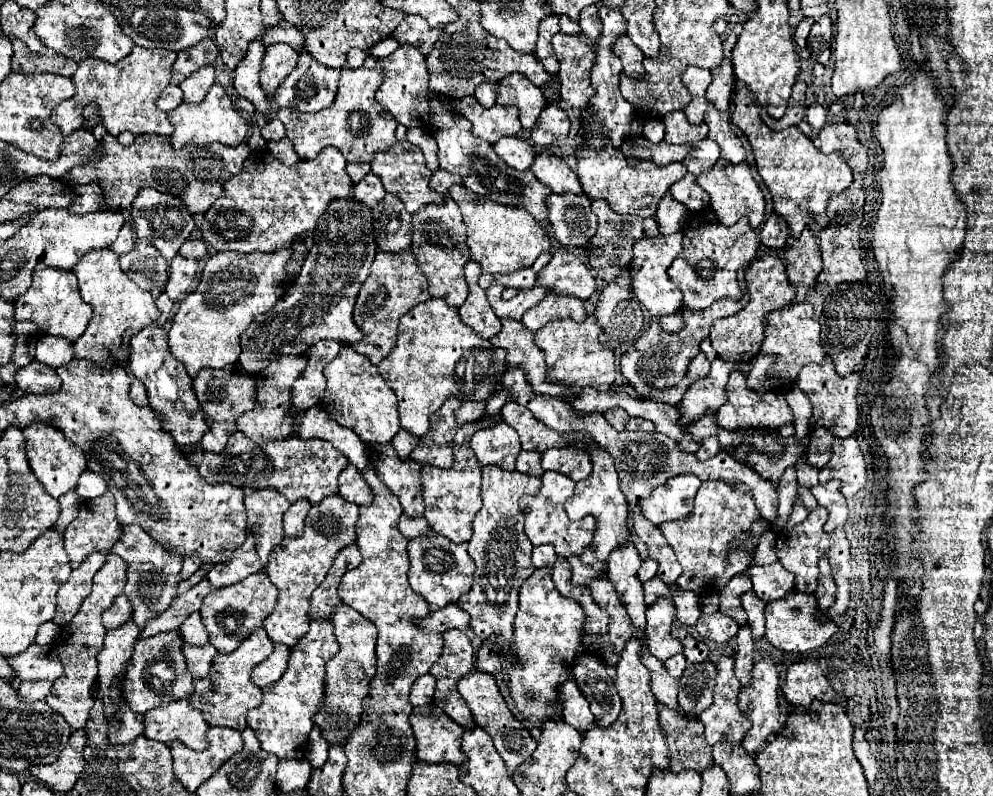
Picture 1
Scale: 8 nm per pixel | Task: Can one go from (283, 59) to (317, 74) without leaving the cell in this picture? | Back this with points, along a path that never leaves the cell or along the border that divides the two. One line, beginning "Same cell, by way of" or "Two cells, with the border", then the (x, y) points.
Two cells, with the border (273, 98), (277, 87), (297, 66), (300, 55), (299, 51)

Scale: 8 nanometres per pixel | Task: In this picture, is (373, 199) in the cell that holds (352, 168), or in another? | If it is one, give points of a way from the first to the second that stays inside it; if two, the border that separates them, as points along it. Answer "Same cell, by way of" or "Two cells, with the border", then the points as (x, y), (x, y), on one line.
Two cells, with the border (354, 184), (359, 183), (359, 181), (363, 179), (365, 175), (368, 175), (371, 172)

